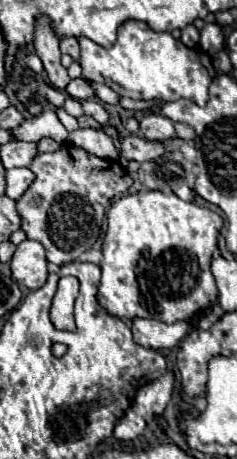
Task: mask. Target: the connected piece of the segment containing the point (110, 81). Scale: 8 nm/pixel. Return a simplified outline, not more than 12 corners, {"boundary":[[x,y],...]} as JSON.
{"boundary":[[126,21],[80,37],[82,77],[132,99],[206,105],[216,71],[170,33]]}

